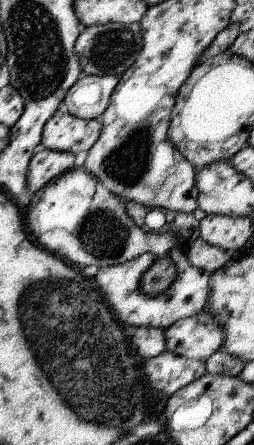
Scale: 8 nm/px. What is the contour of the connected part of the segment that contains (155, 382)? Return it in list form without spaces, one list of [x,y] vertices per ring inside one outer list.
[[[171,352],[159,353],[147,358],[143,364],[151,388],[163,392],[167,397],[199,380],[206,373],[206,363],[197,359],[181,358]]]

